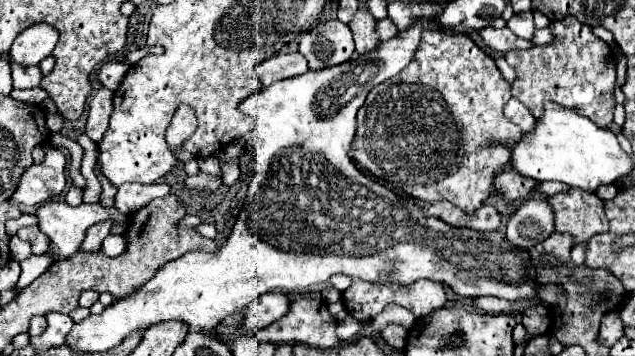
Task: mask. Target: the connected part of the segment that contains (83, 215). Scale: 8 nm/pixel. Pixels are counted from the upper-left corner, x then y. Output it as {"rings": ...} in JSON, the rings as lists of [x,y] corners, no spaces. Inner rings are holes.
{"rings":[[[51,201],[51,203],[45,203],[41,209],[35,211],[35,215],[39,217],[39,229],[49,237],[49,243],[51,243],[51,251],[47,251],[49,255],[53,255],[57,261],[61,259],[69,259],[71,255],[75,255],[79,249],[81,249],[81,243],[85,239],[85,231],[95,225],[97,221],[103,221],[107,217],[111,217],[113,221],[125,221],[127,217],[123,213],[119,213],[117,209],[105,209],[101,207],[99,203],[95,205],[87,205],[87,203],[81,203],[79,207],[71,207],[67,205],[65,201]]]}

